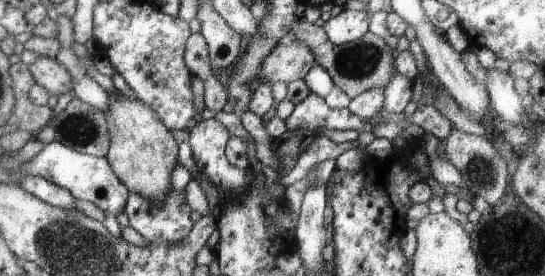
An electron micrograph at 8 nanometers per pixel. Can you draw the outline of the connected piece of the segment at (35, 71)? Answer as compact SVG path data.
M38 56L33 64L28 65L28 70L35 83L44 86L50 95L56 94L60 97L72 91L74 80L71 80L68 70L57 59Z

